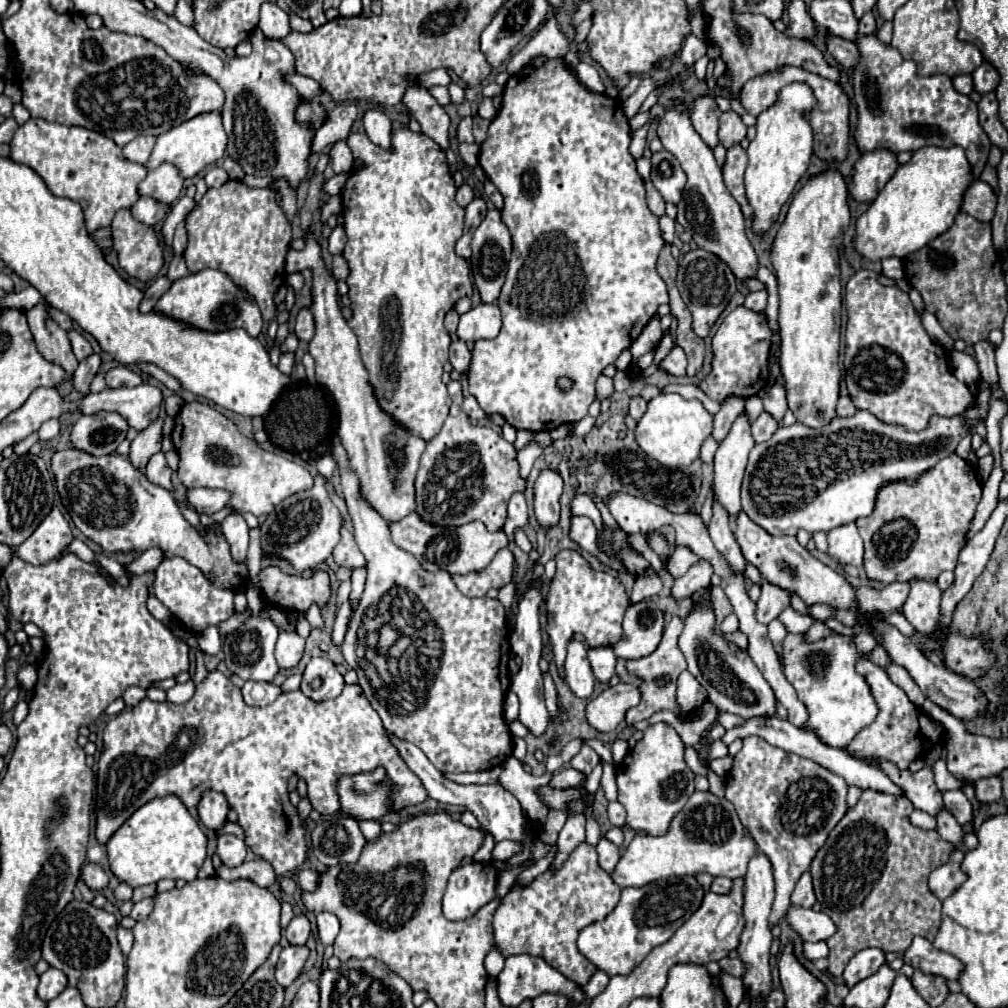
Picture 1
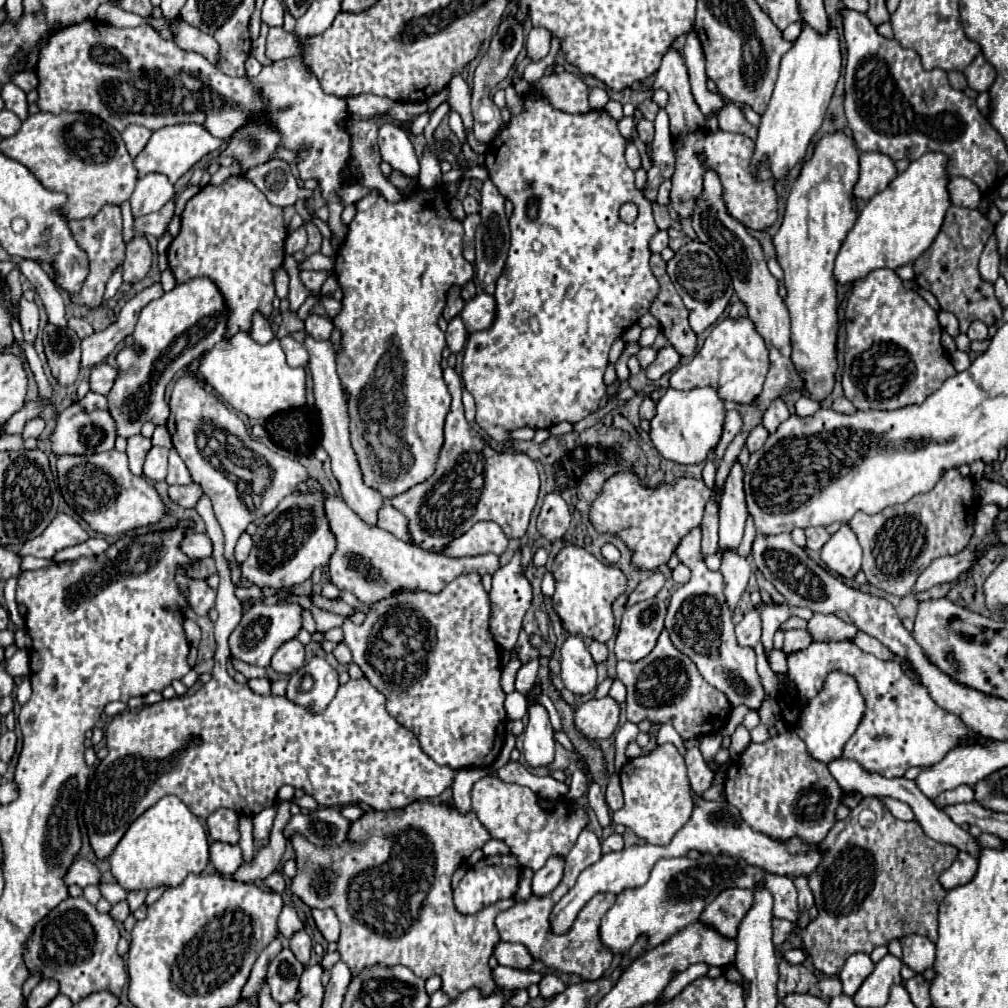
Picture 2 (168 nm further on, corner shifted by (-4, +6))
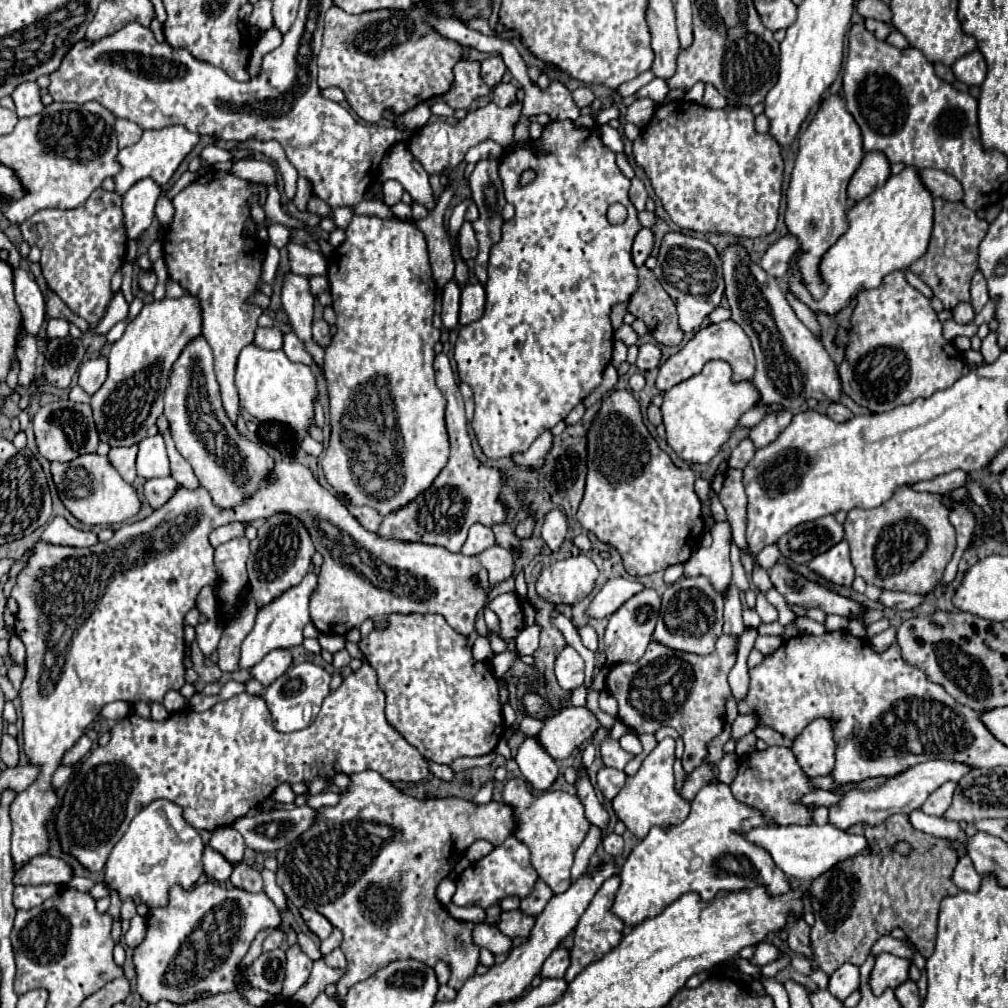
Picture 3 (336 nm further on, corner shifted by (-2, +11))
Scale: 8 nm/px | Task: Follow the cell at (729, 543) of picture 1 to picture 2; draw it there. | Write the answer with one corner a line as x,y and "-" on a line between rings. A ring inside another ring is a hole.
736,550
722,552
720,572
724,574
724,594
726,594
728,606
734,608
740,594
748,586
748,578
752,574
752,560
748,556
740,556

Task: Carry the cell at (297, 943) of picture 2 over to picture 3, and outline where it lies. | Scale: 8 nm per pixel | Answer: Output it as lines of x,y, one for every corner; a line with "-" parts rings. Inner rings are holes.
298,945
290,947
286,951
286,975
284,975
284,987
282,987
282,997
292,997
306,981
312,969
310,957
306,957

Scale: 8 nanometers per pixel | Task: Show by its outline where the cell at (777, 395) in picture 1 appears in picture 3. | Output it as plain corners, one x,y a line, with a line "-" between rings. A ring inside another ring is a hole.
778,411
778,413
768,413
760,425
752,427
750,431
750,439
754,443
756,449
762,449
766,445
770,445
792,421
792,413
790,411

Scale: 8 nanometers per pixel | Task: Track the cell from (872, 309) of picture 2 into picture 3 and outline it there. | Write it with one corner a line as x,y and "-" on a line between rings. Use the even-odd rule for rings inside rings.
892,271
884,277
884,283
878,289
862,291
856,301
858,303
852,315
850,343
844,361
838,367
844,393
856,405
868,407
874,413
886,413
894,407
908,405
918,397
930,397
934,391
946,389
962,377
964,353
942,337
942,323
936,311
932,309
930,301
906,281
904,271

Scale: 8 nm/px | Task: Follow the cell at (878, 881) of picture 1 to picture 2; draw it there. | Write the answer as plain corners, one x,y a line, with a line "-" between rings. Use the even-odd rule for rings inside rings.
870,796
862,798
862,804
858,804
858,808
854,808
848,818
834,824
834,828
824,838
822,848
826,848
826,856
822,856
822,864
818,864
818,868
808,876
810,890
816,898
818,916
804,930
798,926
792,930
793,934
802,938
804,950
812,958
816,970
826,976
838,976
848,956
856,952
870,954
876,946
886,946
892,940
900,940
908,934
922,934
936,942
938,906
946,896
938,876
954,862
958,854
954,846
928,838
918,822
902,822
894,818
878,796
-
866,808
876,814
876,822
868,828
858,822
858,814

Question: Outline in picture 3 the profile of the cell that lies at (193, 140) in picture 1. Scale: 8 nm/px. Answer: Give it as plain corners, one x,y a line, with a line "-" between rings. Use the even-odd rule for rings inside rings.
172,125
172,127
164,127
164,129
152,129
152,131
144,131
140,141
136,145
124,147
118,151
116,161
120,163
120,173
114,177
114,193
116,195
124,195
134,183
138,183
140,179
154,179
160,187
168,185
170,177
174,175
174,171
178,169
178,165
184,161
184,157
190,153
190,149
198,143
200,135
180,127
180,125

